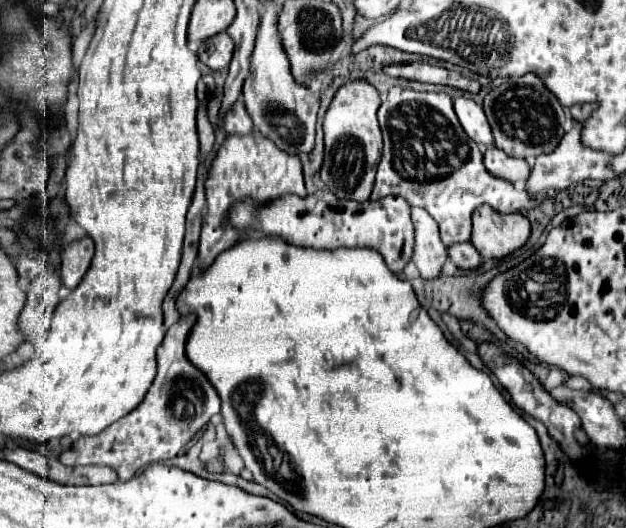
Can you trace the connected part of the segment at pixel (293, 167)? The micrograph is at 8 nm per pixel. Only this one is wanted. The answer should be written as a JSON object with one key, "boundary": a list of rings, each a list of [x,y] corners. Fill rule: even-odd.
{"boundary":[[[252,132],[252,136],[228,136],[216,154],[216,160],[212,162],[206,180],[208,212],[202,224],[198,268],[206,270],[220,252],[232,248],[234,244],[238,244],[248,236],[248,230],[228,224],[228,212],[232,210],[230,198],[232,200],[250,198],[254,204],[266,204],[286,194],[296,194],[300,198],[308,196],[304,188],[300,158],[280,152],[272,142],[268,142],[258,132]]]}

